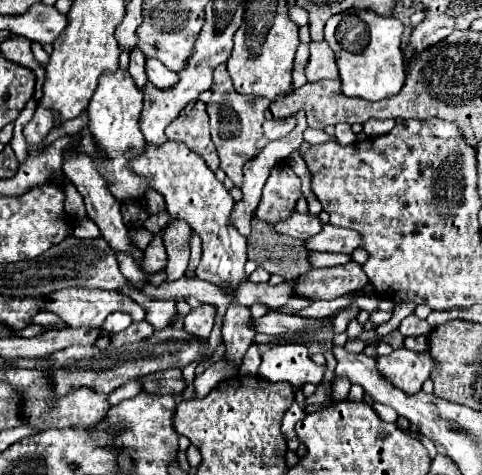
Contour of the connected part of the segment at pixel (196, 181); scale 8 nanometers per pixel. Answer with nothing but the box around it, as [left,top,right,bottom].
[128,142,248,290]

